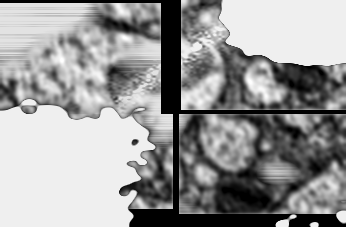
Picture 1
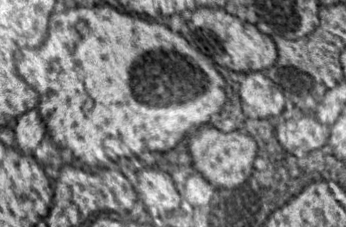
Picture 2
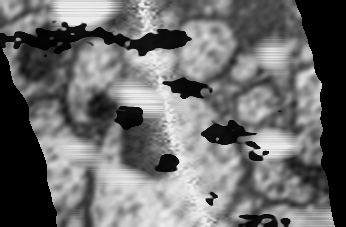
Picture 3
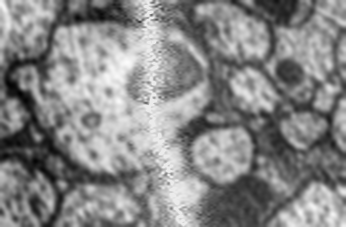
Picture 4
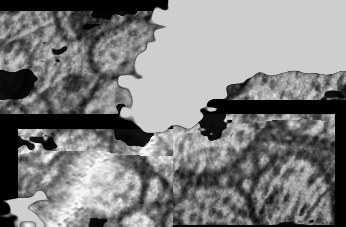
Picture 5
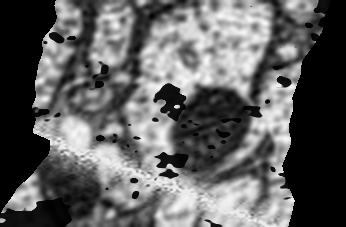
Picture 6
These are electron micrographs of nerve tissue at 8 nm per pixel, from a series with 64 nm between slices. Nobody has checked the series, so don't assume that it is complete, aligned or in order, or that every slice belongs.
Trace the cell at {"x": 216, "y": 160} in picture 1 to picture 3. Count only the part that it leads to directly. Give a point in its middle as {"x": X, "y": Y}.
{"x": 207, "y": 46}

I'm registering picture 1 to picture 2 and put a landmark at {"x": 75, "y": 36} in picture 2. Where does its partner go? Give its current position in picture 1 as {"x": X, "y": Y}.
{"x": 55, "y": 46}

